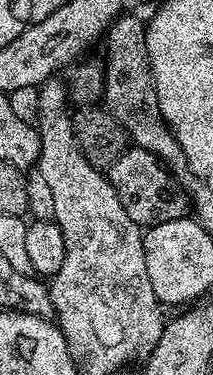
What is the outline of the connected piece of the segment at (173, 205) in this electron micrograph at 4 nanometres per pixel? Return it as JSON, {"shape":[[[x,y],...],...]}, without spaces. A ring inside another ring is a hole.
{"shape":[[[137,146],[127,147],[116,158],[116,162],[108,169],[110,185],[120,198],[120,206],[128,213],[128,218],[145,230],[160,222],[181,220],[188,212],[188,197],[177,180],[162,164],[157,156]]]}

